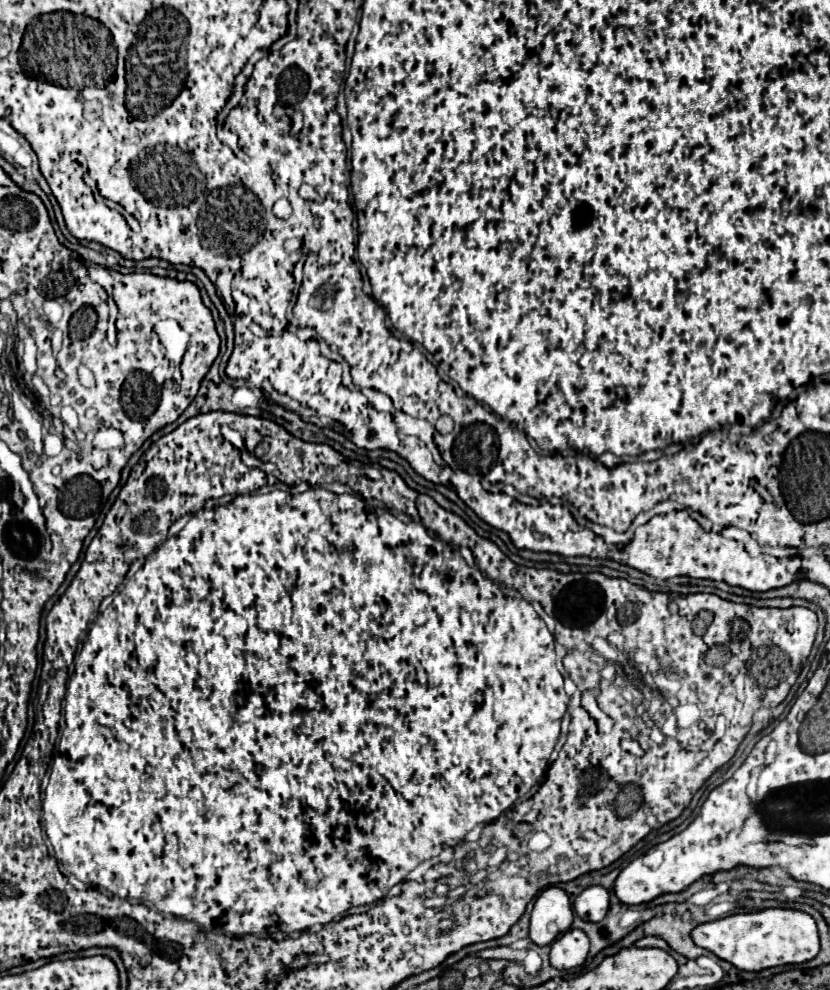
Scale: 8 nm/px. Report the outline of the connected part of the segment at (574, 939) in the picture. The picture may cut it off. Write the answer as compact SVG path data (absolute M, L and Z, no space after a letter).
M568 930L552 942L550 964L558 970L568 970L582 966L588 954L590 942L582 930Z

